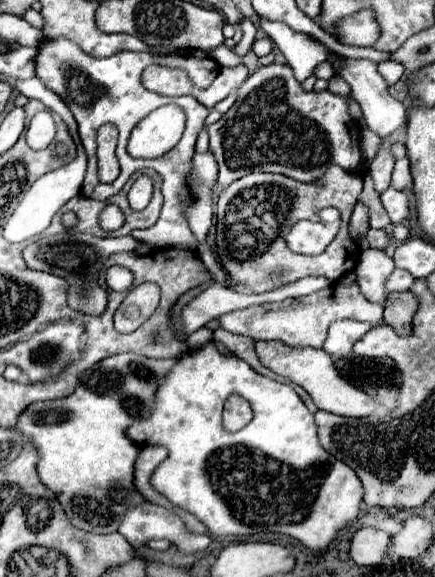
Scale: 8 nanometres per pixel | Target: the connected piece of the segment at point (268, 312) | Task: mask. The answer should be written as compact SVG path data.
M332 284L330 288L318 290L304 298L284 300L284 302L272 302L272 304L258 304L248 306L244 310L236 310L230 314L224 314L220 318L220 324L224 330L230 330L234 334L250 336L254 340L278 340L282 344L290 344L294 348L322 348L328 326L336 320L358 320L358 322L378 322L382 318L384 308L380 304L370 304L360 292L358 286L342 286Z

